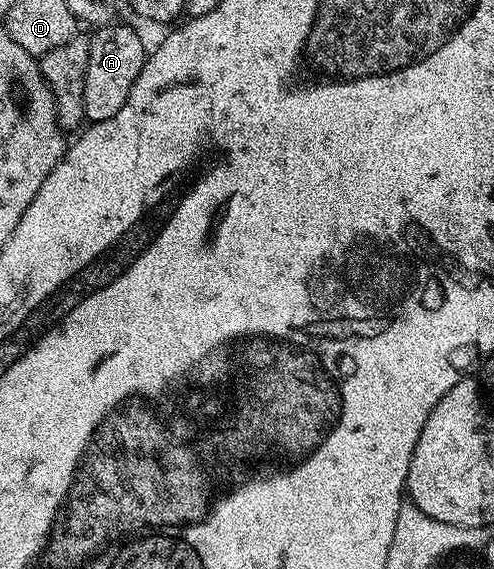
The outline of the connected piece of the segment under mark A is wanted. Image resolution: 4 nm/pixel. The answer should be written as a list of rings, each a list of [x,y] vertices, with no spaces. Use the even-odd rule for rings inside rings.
[[[107,23],[95,28],[89,34],[88,71],[84,75],[84,111],[85,120],[93,123],[112,119],[120,107],[128,99],[128,91],[132,91],[132,83],[136,83],[136,75],[144,67],[148,56],[148,45],[130,25],[114,25]]]

